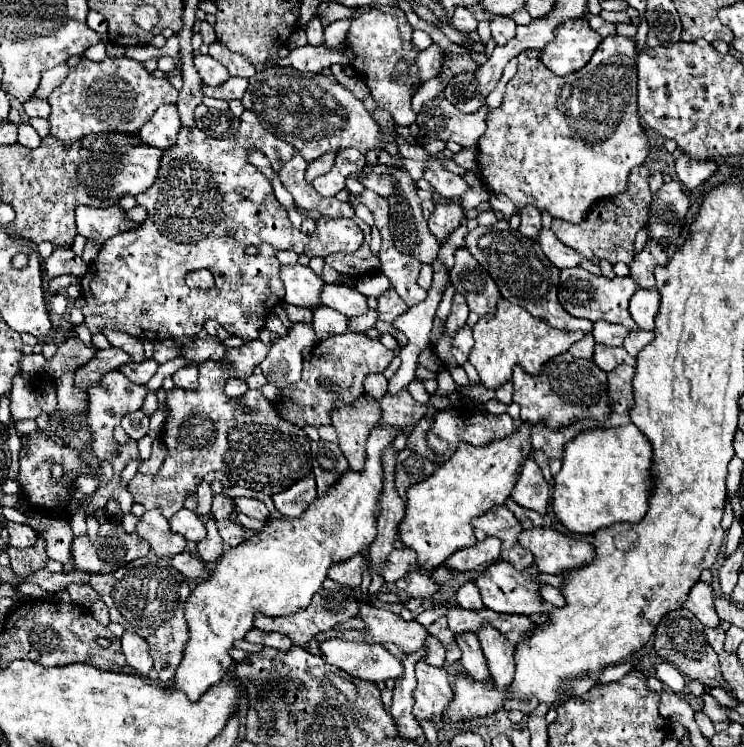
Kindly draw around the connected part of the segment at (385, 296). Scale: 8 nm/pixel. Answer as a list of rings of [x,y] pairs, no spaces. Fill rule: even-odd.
[[[386,289],[382,295],[378,295],[378,319],[386,321],[386,323],[394,323],[396,317],[400,317],[402,313],[408,311],[406,303],[398,297],[396,291]]]

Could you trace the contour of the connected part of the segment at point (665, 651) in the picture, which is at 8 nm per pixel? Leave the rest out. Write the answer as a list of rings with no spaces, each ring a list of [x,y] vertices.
[[[684,607],[670,611],[660,625],[656,627],[656,641],[654,641],[654,649],[656,655],[668,663],[672,663],[680,673],[688,675],[690,679],[696,679],[700,683],[704,683],[706,687],[726,687],[726,683],[722,681],[722,673],[720,673],[720,665],[718,665],[718,657],[714,653],[714,649],[710,647],[710,643],[706,641],[704,635],[704,625],[700,621],[694,621],[694,617],[690,617]]]

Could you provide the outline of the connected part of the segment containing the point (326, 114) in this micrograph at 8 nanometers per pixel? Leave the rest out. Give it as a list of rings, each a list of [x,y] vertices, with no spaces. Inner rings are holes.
[[[268,67],[250,77],[242,105],[258,117],[266,131],[286,143],[292,143],[308,163],[324,155],[328,149],[338,151],[354,147],[360,153],[366,153],[368,149],[382,149],[378,123],[370,117],[364,103],[332,75],[302,73],[290,67]]]

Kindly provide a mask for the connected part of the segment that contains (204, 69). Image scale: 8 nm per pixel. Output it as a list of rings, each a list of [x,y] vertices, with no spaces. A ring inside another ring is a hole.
[[[196,55],[194,65],[196,65],[198,73],[202,75],[204,83],[210,87],[218,87],[230,77],[228,69],[220,61],[216,61],[212,55]]]

